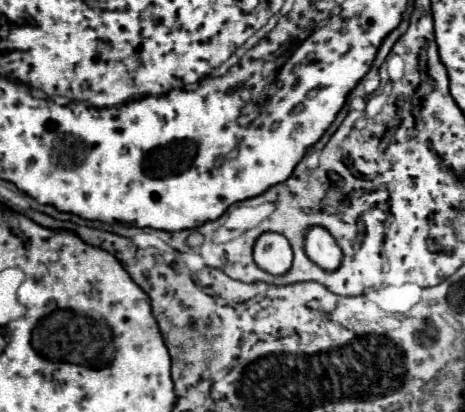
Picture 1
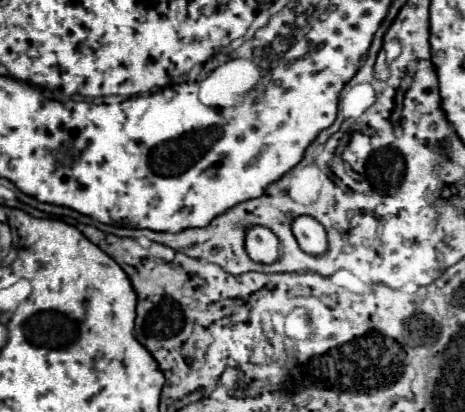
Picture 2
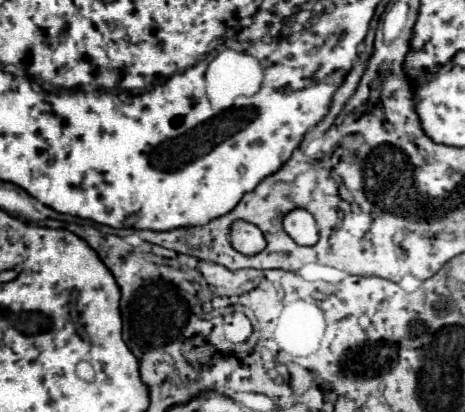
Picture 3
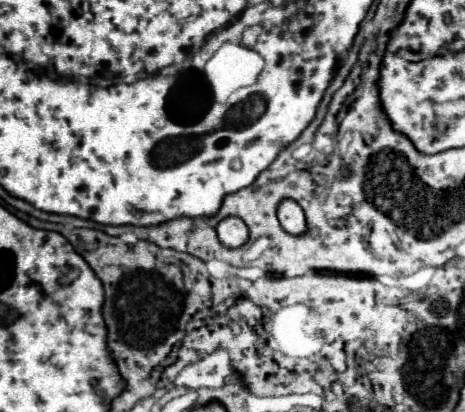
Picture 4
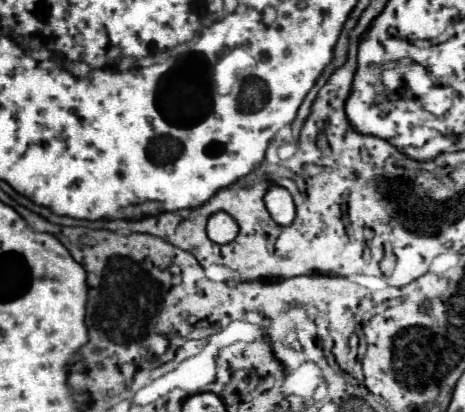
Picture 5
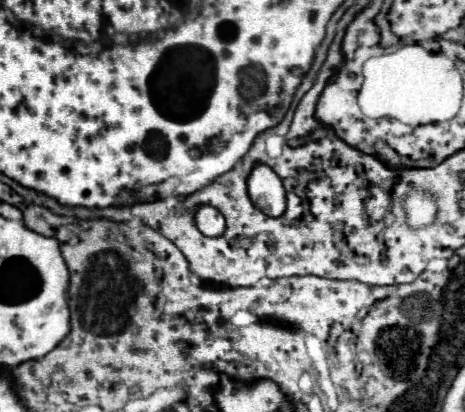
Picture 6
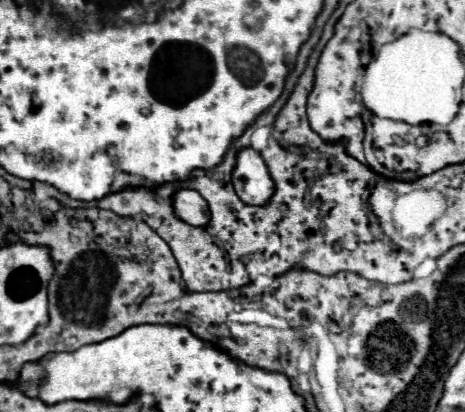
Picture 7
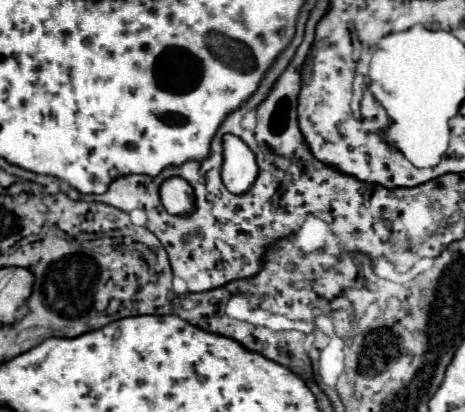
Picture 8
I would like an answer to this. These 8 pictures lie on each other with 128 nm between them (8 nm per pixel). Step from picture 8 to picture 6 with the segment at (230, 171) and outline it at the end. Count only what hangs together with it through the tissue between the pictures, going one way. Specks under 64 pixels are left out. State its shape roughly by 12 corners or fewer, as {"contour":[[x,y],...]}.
{"contour":[[254,166],[248,194],[256,208],[278,218],[286,208],[282,180]]}

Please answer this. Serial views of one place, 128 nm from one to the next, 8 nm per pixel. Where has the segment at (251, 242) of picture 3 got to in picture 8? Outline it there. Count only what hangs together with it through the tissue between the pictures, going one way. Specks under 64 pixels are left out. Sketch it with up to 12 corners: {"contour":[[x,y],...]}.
{"contour":[[168,178],[160,188],[170,214],[188,216],[194,208],[192,186]]}

